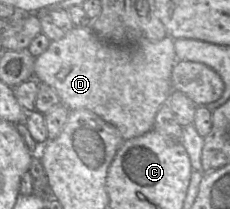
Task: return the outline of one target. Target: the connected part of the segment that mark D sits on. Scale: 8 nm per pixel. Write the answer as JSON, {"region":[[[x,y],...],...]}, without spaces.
{"region":[[[90,25],[74,27],[62,39],[51,41],[48,49],[35,59],[33,79],[53,88],[61,103],[70,111],[87,109],[115,126],[125,141],[153,129],[157,112],[174,91],[171,76],[175,64],[176,52],[171,37],[158,42],[141,38],[130,46],[114,45],[100,40]]]}

